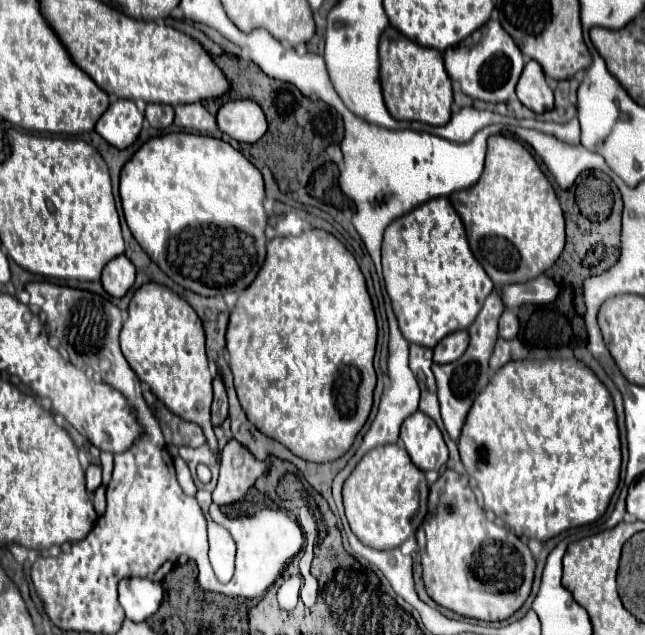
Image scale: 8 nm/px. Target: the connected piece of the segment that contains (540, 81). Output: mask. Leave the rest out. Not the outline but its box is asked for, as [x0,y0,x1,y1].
[516,61,554,113]

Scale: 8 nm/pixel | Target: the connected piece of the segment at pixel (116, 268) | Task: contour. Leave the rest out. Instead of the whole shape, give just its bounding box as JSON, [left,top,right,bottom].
[102,255,134,299]

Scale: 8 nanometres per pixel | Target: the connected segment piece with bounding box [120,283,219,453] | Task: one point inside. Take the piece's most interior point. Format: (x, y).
(163, 340)

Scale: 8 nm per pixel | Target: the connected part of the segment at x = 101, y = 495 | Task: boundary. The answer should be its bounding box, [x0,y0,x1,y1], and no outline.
[92,485,106,515]

